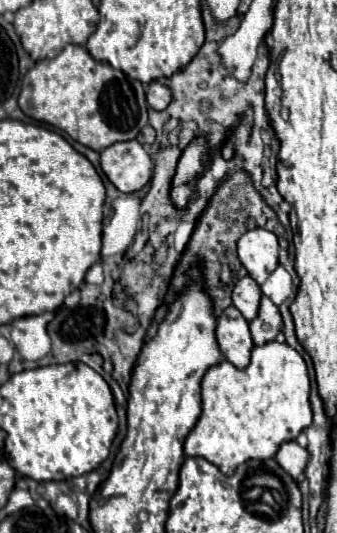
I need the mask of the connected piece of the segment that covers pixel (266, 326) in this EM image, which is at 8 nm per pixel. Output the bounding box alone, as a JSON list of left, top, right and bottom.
[249,296,283,346]

